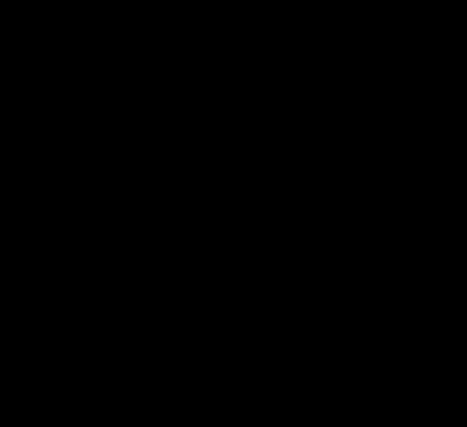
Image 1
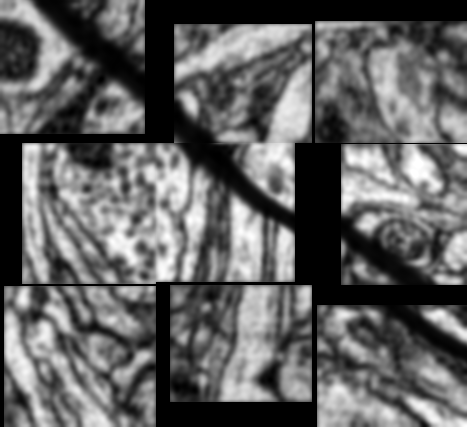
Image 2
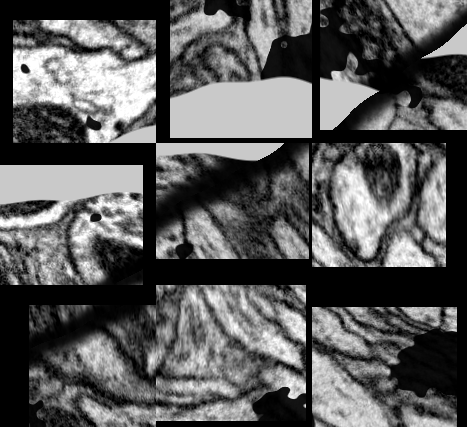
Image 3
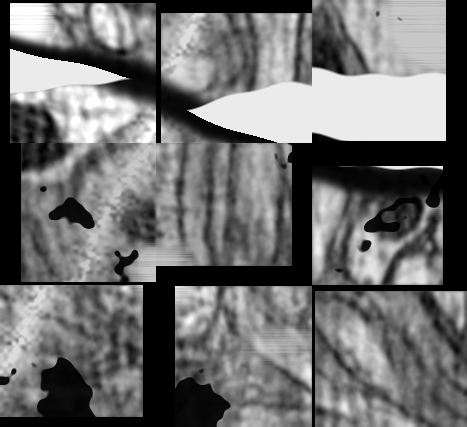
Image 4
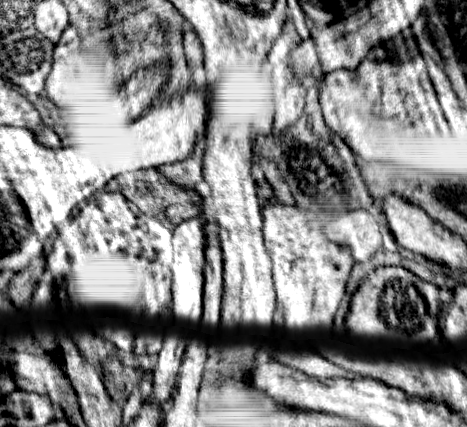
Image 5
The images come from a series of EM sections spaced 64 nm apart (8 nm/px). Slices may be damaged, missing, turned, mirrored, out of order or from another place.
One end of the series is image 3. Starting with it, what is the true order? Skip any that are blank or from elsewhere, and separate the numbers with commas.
3, 4, 5, 2

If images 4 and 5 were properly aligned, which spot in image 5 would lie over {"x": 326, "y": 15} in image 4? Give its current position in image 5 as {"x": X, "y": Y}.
{"x": 306, "y": 112}

